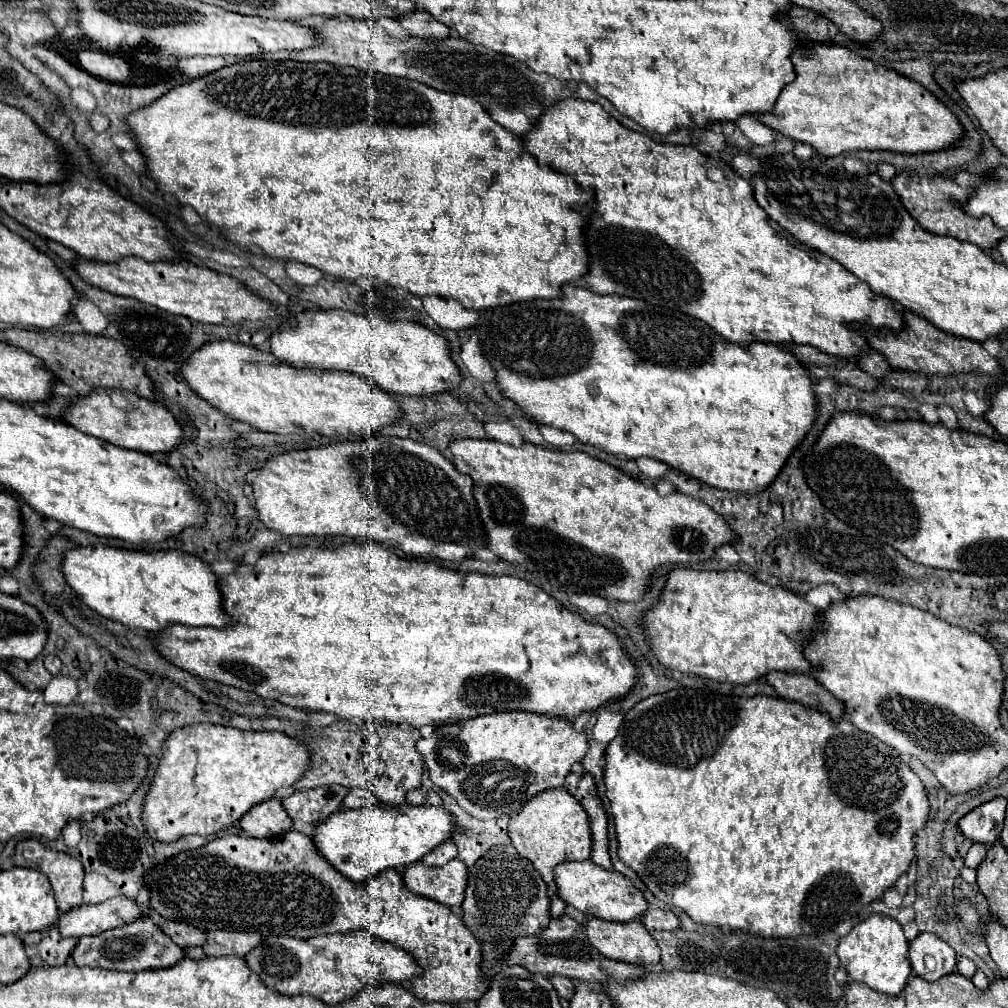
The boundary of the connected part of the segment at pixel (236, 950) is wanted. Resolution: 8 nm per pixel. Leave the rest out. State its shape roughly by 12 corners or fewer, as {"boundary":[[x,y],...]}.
{"boundary":[[210,930],[208,956],[246,956],[262,938],[248,932]]}

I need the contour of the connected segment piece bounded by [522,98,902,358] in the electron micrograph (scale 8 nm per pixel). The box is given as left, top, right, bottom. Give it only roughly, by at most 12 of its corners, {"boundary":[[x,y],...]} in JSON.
{"boundary":[[564,98],[522,136],[594,192],[592,292],[842,358],[892,300],[730,164]]}

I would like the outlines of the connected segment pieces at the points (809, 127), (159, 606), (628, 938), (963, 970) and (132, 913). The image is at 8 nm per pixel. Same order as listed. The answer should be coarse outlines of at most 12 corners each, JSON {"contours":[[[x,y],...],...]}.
{"contours":[[[802,42],[756,118],[822,156],[936,152],[962,136],[926,88]],[[182,550],[64,552],[104,618],[156,634],[226,626],[218,578]],[[640,920],[586,922],[606,958],[644,968],[660,948]],[[958,958],[958,972],[964,978],[976,974],[976,964],[968,958]],[[116,896],[62,914],[62,938],[82,938],[134,922],[140,910]]]}

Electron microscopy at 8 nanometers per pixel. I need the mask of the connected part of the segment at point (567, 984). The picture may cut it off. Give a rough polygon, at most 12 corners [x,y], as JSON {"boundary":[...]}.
{"boundary":[[552,978],[558,990],[558,996],[572,1000],[574,984],[568,978]]}

